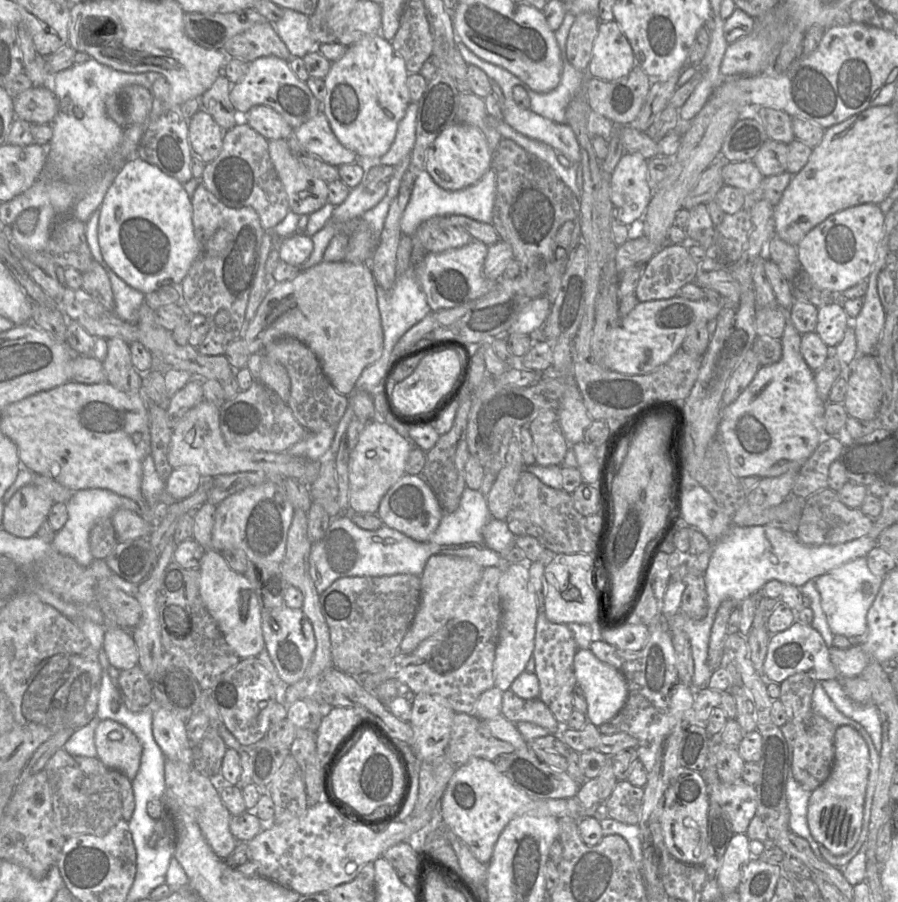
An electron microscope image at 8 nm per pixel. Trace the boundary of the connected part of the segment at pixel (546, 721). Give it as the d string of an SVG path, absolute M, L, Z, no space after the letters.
M511 689L503 692L501 714L514 724L531 722L539 725L547 729L549 734L560 733L560 730L564 727L555 719L549 707L539 697L523 699L518 697Z

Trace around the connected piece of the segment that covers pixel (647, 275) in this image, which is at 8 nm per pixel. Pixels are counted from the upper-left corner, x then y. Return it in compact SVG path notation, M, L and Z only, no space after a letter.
M665 244L643 268L635 295L639 302L664 300L695 281L698 265L691 258L687 244Z

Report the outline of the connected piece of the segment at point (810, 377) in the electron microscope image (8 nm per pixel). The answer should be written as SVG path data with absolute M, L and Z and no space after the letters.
M788 321L784 329L783 336L780 339L783 348L781 359L772 365L761 366L745 391L732 404L725 407L721 412L718 434L728 454L730 467L738 478L745 478L749 476L759 476L761 478L776 477L790 470L799 470L813 454L826 435L824 433L824 411L826 402L829 401L822 400L818 394L814 379L814 372L807 365L801 353L801 339L802 334L799 333L791 321Z

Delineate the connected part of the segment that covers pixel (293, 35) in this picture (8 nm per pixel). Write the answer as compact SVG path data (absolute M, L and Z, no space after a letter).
M284 9L282 17L274 23L274 27L292 57L303 58L317 47L311 34L310 16Z

